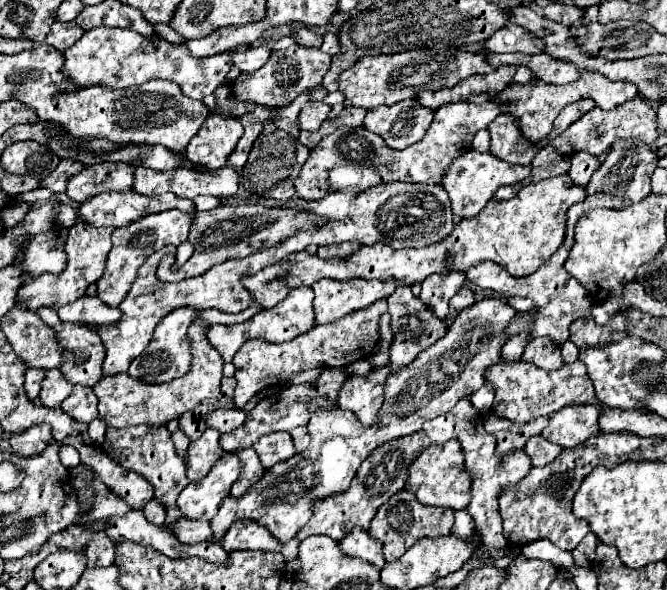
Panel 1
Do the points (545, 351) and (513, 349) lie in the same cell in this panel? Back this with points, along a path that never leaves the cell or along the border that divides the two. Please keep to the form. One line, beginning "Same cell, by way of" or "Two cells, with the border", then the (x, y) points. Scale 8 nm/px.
Two cells, with the border (521, 359), (521, 356), (523, 355), (523, 352), (525, 351), (527, 344), (530, 342), (530, 339)

